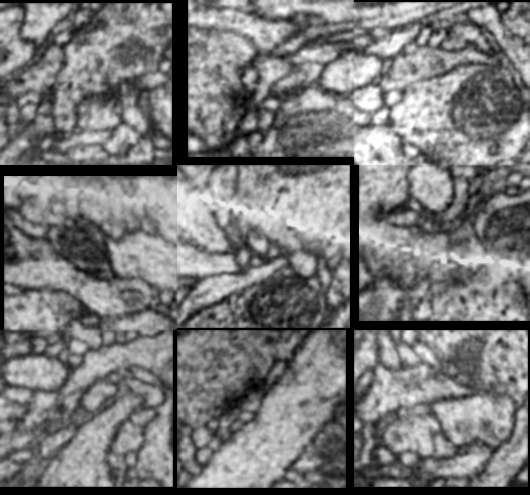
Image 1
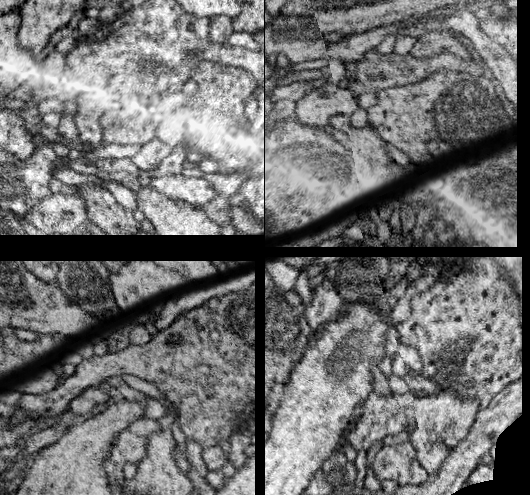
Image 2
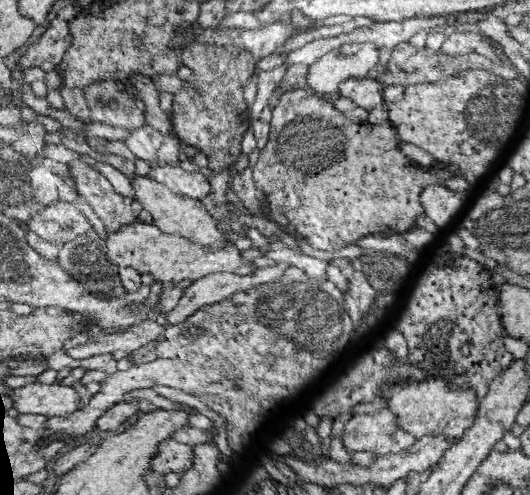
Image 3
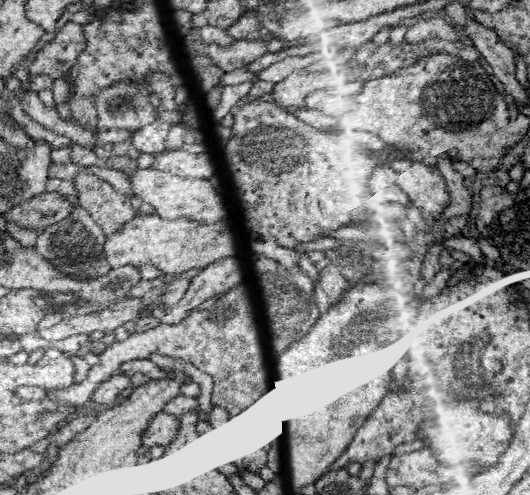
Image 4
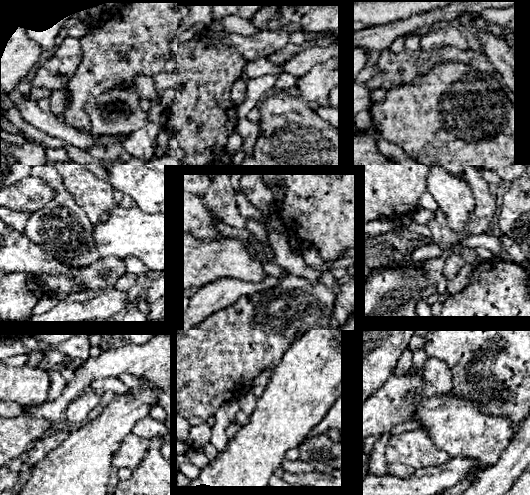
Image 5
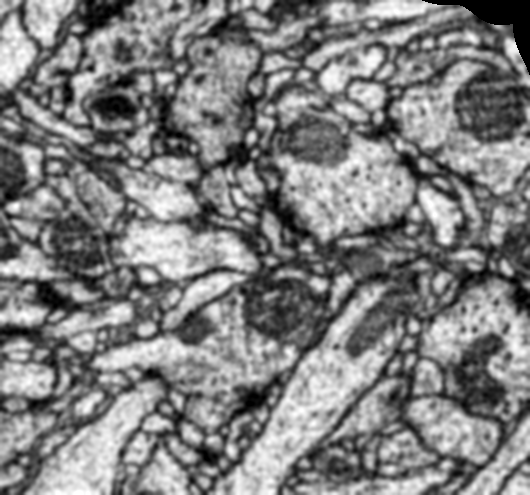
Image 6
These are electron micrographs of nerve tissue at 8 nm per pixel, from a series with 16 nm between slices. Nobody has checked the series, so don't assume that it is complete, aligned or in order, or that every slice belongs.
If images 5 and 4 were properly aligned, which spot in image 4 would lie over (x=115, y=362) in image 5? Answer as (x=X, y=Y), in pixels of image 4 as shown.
(x=144, y=343)

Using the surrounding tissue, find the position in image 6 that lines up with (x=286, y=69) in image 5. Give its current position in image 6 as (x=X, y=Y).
(x=302, y=63)

